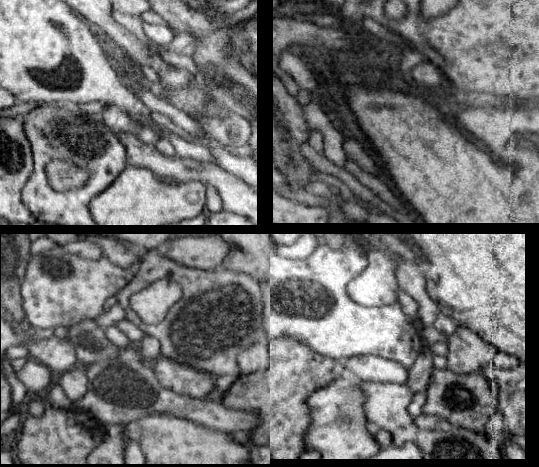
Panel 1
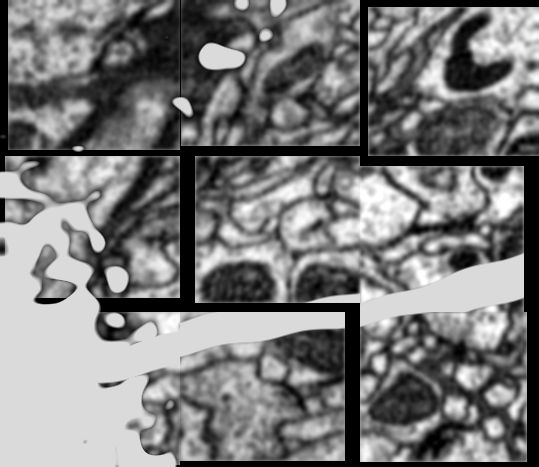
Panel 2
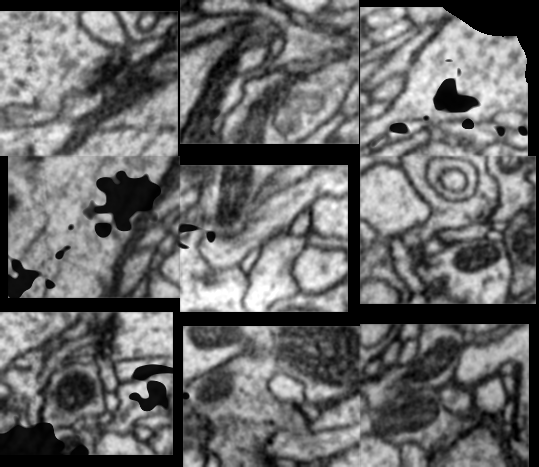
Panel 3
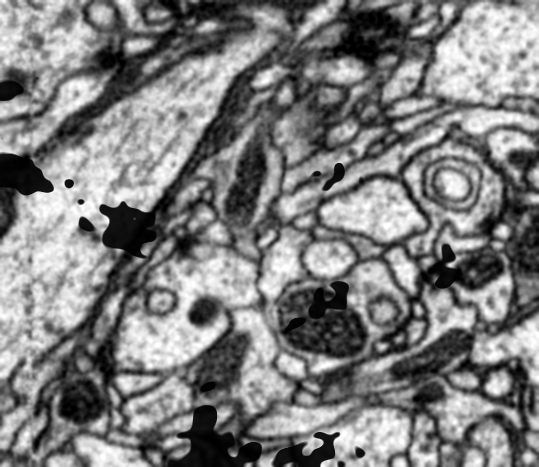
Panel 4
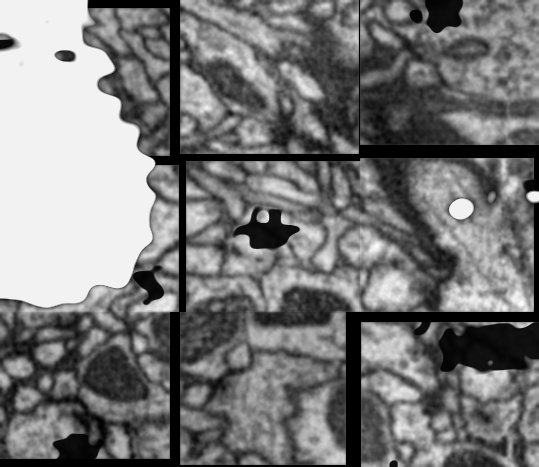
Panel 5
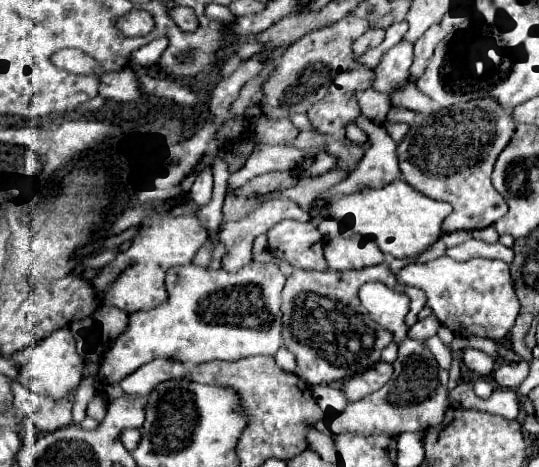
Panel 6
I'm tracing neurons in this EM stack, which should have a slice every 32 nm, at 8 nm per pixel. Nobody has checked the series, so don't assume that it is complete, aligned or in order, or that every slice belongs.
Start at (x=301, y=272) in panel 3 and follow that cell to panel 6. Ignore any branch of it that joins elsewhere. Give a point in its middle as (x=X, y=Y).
(x=346, y=253)

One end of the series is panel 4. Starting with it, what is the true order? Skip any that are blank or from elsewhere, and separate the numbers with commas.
4, 3, 1, 2, 5, 6

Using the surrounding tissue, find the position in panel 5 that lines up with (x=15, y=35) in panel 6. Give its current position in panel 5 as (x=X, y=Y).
(x=524, y=23)

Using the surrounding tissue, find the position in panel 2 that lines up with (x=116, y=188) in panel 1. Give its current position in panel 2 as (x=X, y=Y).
(x=390, y=190)

